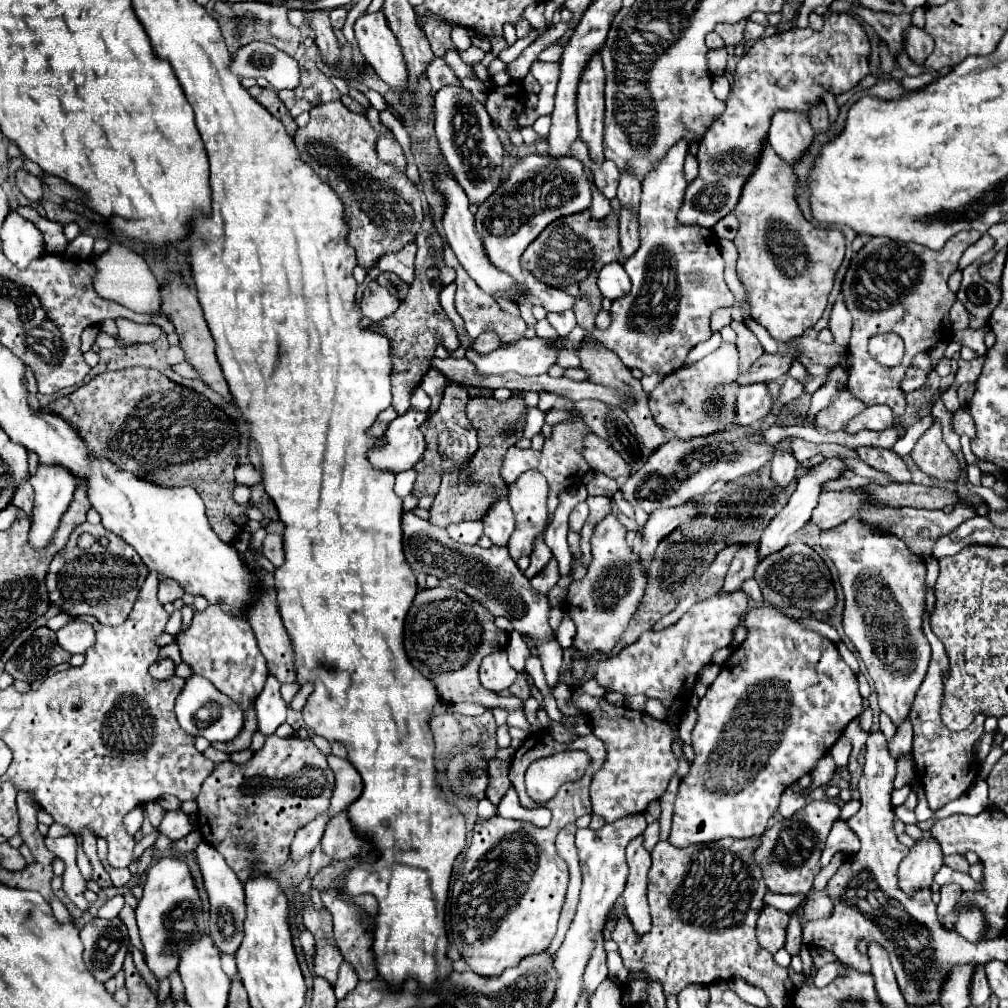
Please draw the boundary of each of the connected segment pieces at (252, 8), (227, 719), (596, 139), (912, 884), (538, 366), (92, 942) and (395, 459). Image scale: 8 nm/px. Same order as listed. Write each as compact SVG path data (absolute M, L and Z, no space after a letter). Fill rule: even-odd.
M239 2L239 4L233 4L233 14L235 14L233 18L221 16L221 18L217 18L217 22L221 26L223 38L227 42L227 48L231 50L231 54L243 44L249 44L253 40L263 40L263 42L269 42L275 48L287 52L289 56L293 56L299 48L301 36L299 36L299 28L289 22L287 12L289 10L285 6L271 6L265 2Z
M195 674L185 680L185 686L175 700L175 714L177 714L179 726L187 734L203 736L211 744L213 742L229 742L243 728L243 712L239 710L239 706L235 702L231 702L225 694L221 694L207 678L201 678Z
M595 54L579 82L577 90L577 114L579 114L579 138L589 148L589 158L595 164L603 164L603 130L605 130L605 72L599 54Z
M929 832L921 840L917 840L907 858L899 866L899 886L913 894L917 888L931 886L933 874L943 866L943 852L937 838L933 838Z
M535 336L531 340L519 340L511 346L499 346L489 354L479 354L469 348L465 358L477 366L479 374L517 372L523 376L537 376L545 374L547 368L555 364L555 354L561 348L561 338L545 340Z
M93 918L93 922L81 930L81 942L85 946L85 966L97 982L105 984L121 970L129 946L129 934L119 918Z
M407 410L407 414L397 416L379 438L381 444L369 448L369 462L377 470L389 470L399 474L411 470L425 450L423 434L419 426L427 420L427 412Z

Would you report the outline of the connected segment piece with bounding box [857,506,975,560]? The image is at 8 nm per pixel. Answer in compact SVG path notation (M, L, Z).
M881 506L881 510L861 510L861 514L857 514L863 522L869 522L873 526L885 526L887 532L895 534L897 538L901 538L901 542L905 542L905 546L909 546L909 550L913 550L913 554L917 554L919 558L927 560L933 556L933 546L937 542L937 538L949 534L951 530L955 530L961 522L973 518L975 514L963 506L955 506L955 510L951 514L945 514L941 510L917 510L917 508L891 508L891 506Z

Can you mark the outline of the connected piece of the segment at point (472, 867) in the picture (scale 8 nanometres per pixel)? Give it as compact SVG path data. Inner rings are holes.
M539 730L525 738L521 748L513 756L509 772L509 778L519 794L521 806L527 810L539 808L541 804L533 802L525 792L523 774L533 760L561 752L563 748L585 750L593 758L593 762L579 782L561 786L559 792L543 804L553 812L551 824L547 828L539 828L531 822L507 820L501 816L483 820L475 824L471 846L455 872L455 880L451 886L449 940L453 946L459 948L469 968L481 976L497 976L505 968L517 966L521 958L547 950L551 940L555 938L569 882L567 864L555 852L555 836L561 828L575 822L579 816L591 814L589 786L593 778L593 768L603 766L607 750L595 734L587 734L587 738L577 738L569 744L561 744L553 740L549 732Z

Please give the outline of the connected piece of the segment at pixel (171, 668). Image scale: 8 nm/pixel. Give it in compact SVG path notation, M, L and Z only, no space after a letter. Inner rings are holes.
M161 658L161 660L155 660L151 666L149 666L149 674L153 674L153 678L167 678L175 672L175 664L171 658Z

